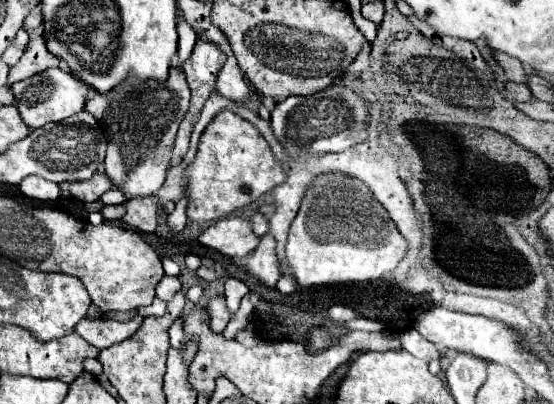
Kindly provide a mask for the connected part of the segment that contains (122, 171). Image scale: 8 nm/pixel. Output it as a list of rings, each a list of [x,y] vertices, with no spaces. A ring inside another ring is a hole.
[[[172,67],[168,81],[136,81],[128,77],[108,93],[90,93],[86,111],[96,117],[102,131],[108,135],[106,149],[106,175],[122,189],[128,197],[150,197],[154,195],[164,179],[174,149],[174,139],[182,117],[190,105],[190,87],[186,75]],[[136,87],[136,107],[134,107]]]

